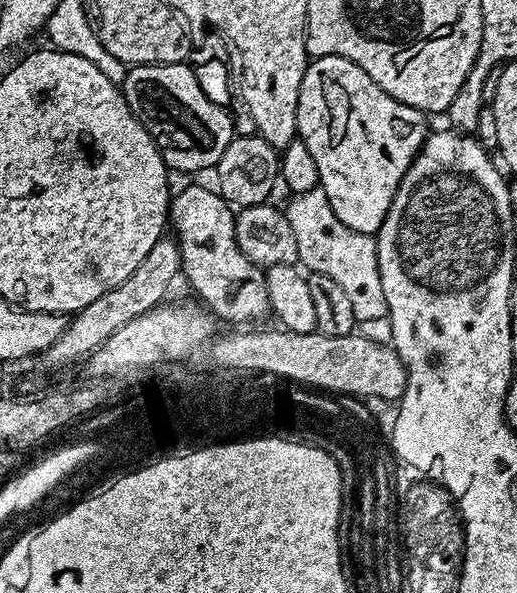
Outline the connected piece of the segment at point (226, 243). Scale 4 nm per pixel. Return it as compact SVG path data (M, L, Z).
M189 184L178 192L176 189L169 201L167 220L181 252L180 271L189 279L190 286L205 299L204 307L214 317L257 320L264 312L270 311L262 269L251 263L237 248L234 209L225 203L220 192L209 188Z

